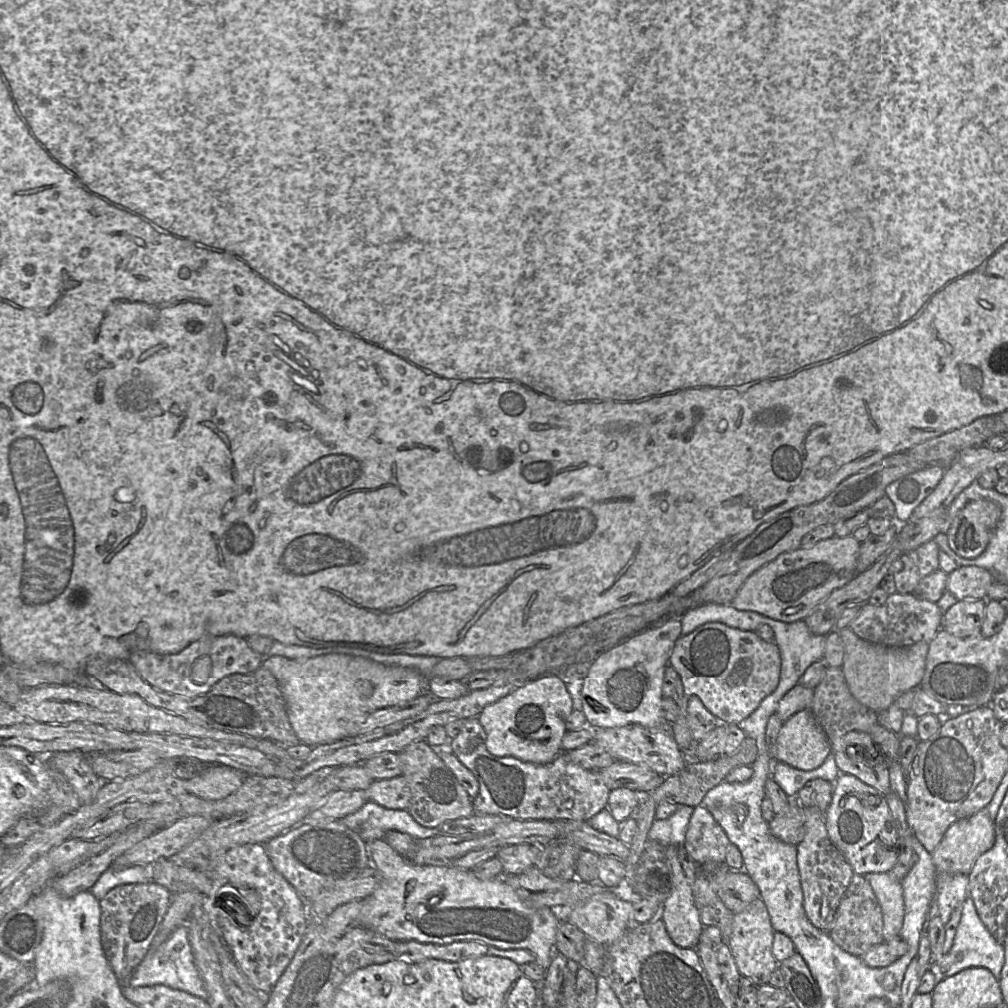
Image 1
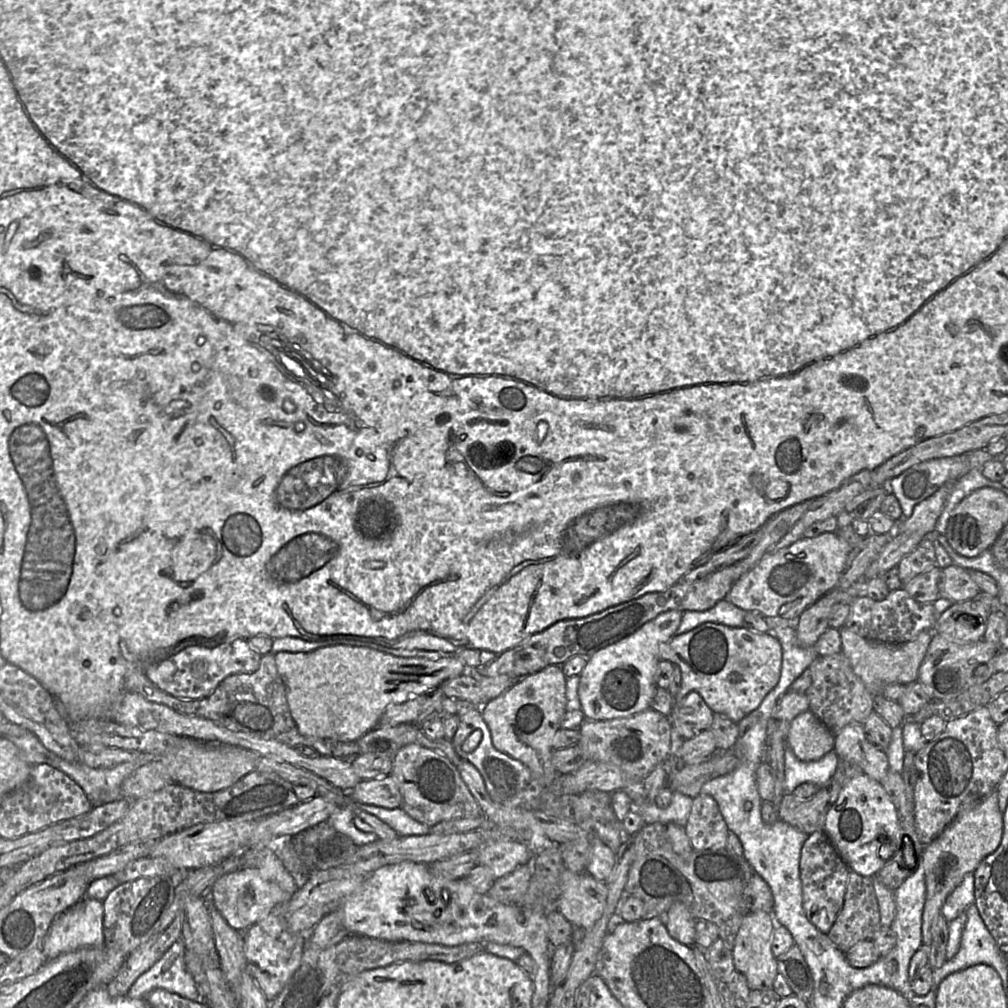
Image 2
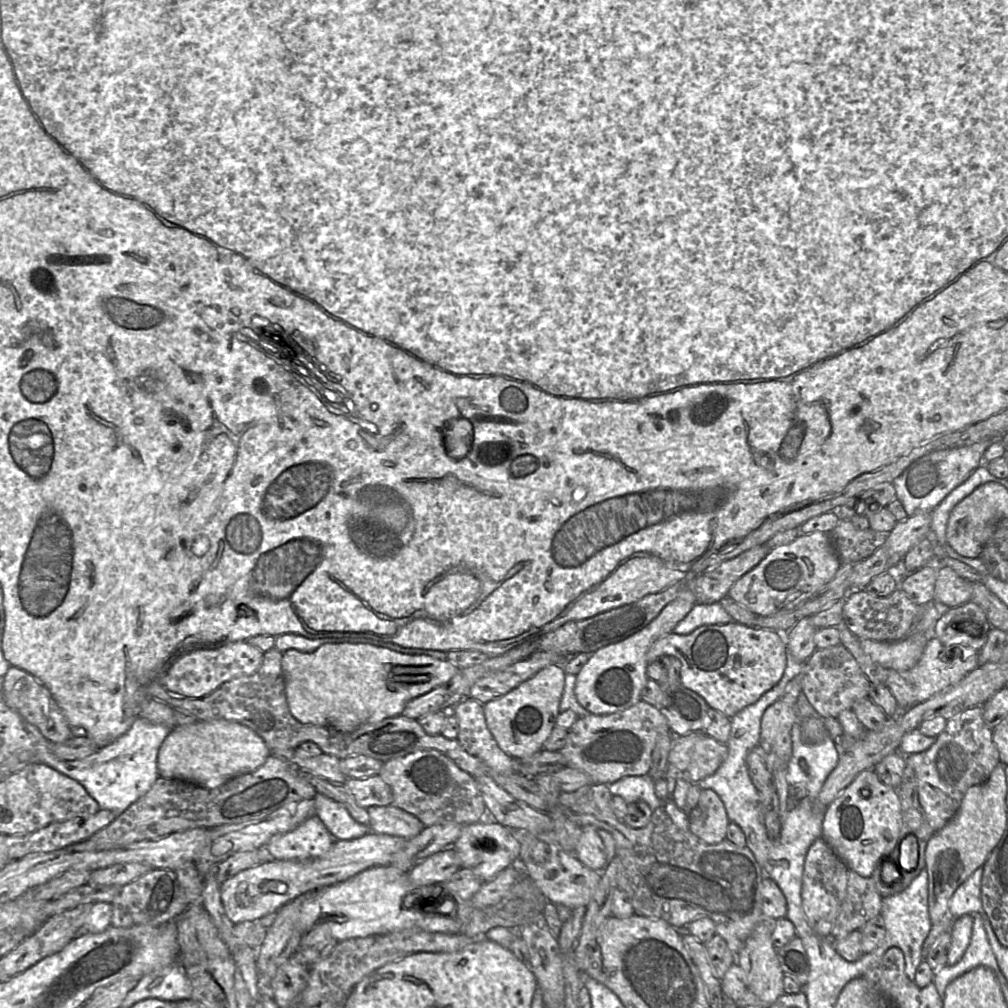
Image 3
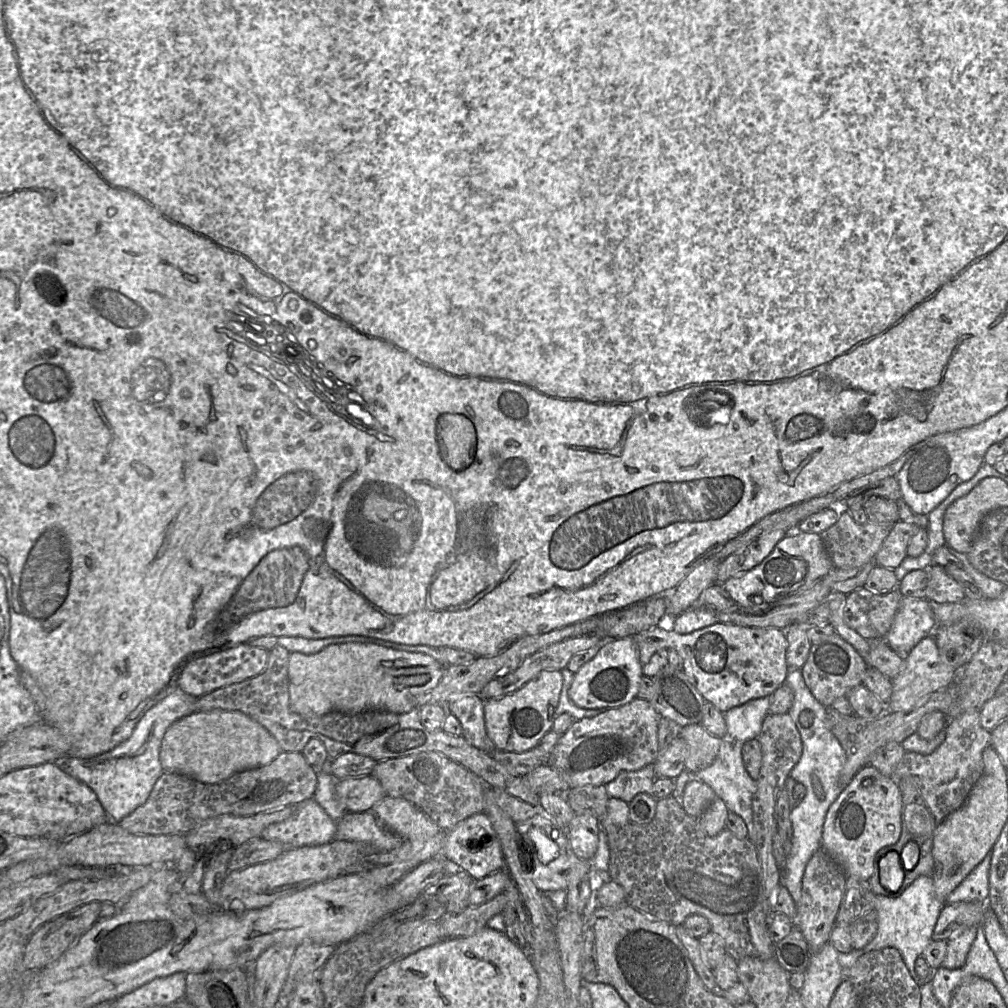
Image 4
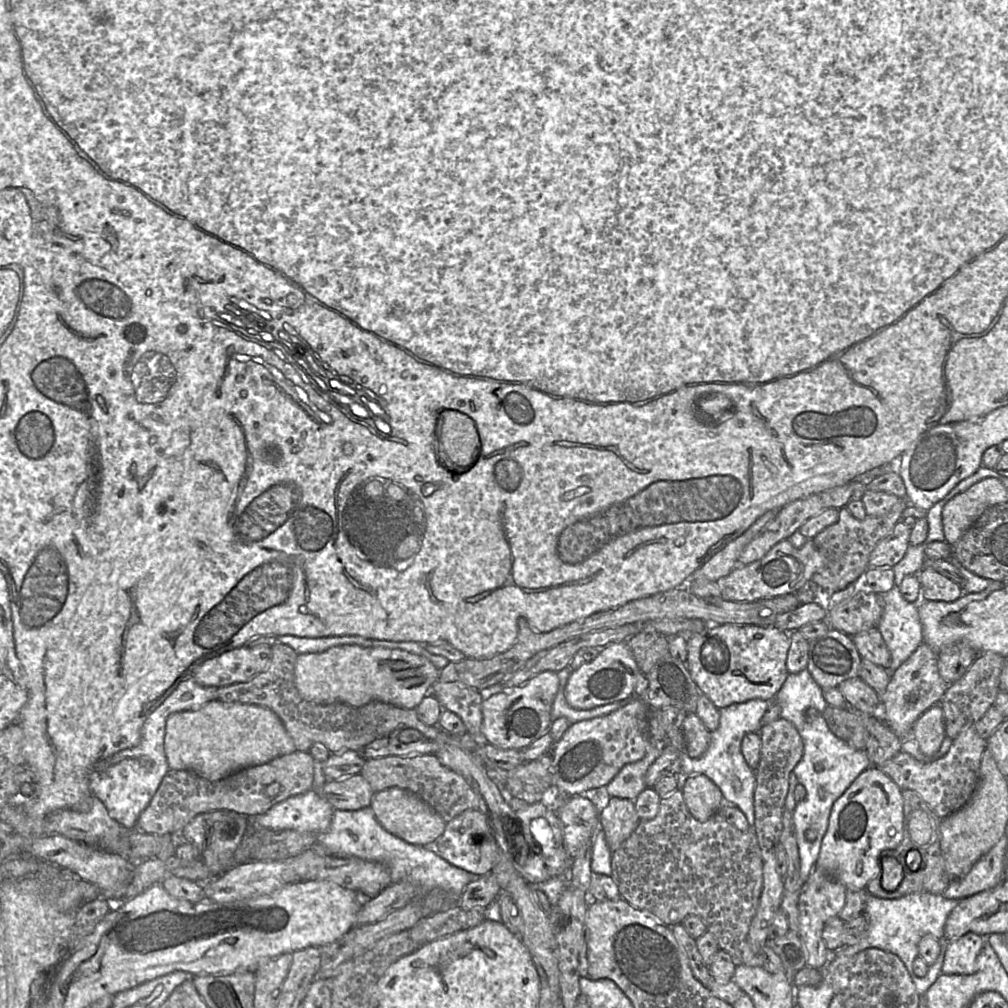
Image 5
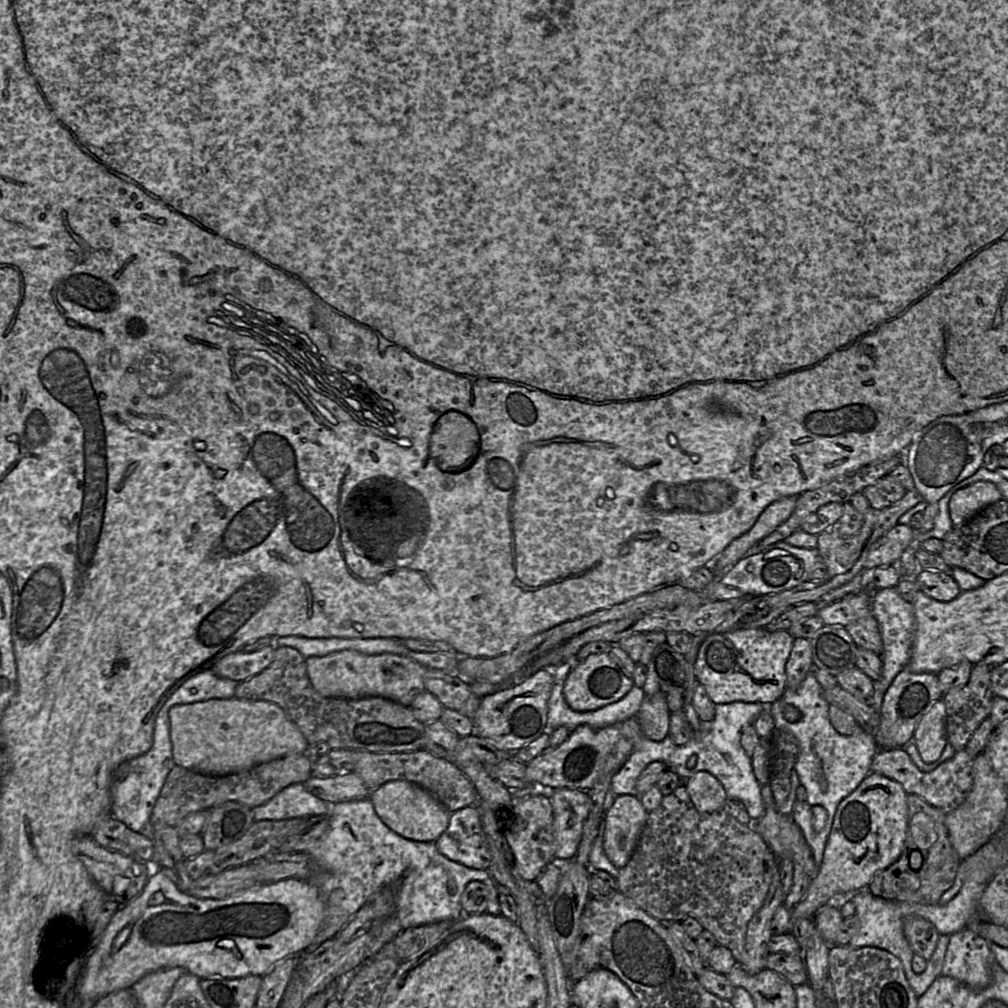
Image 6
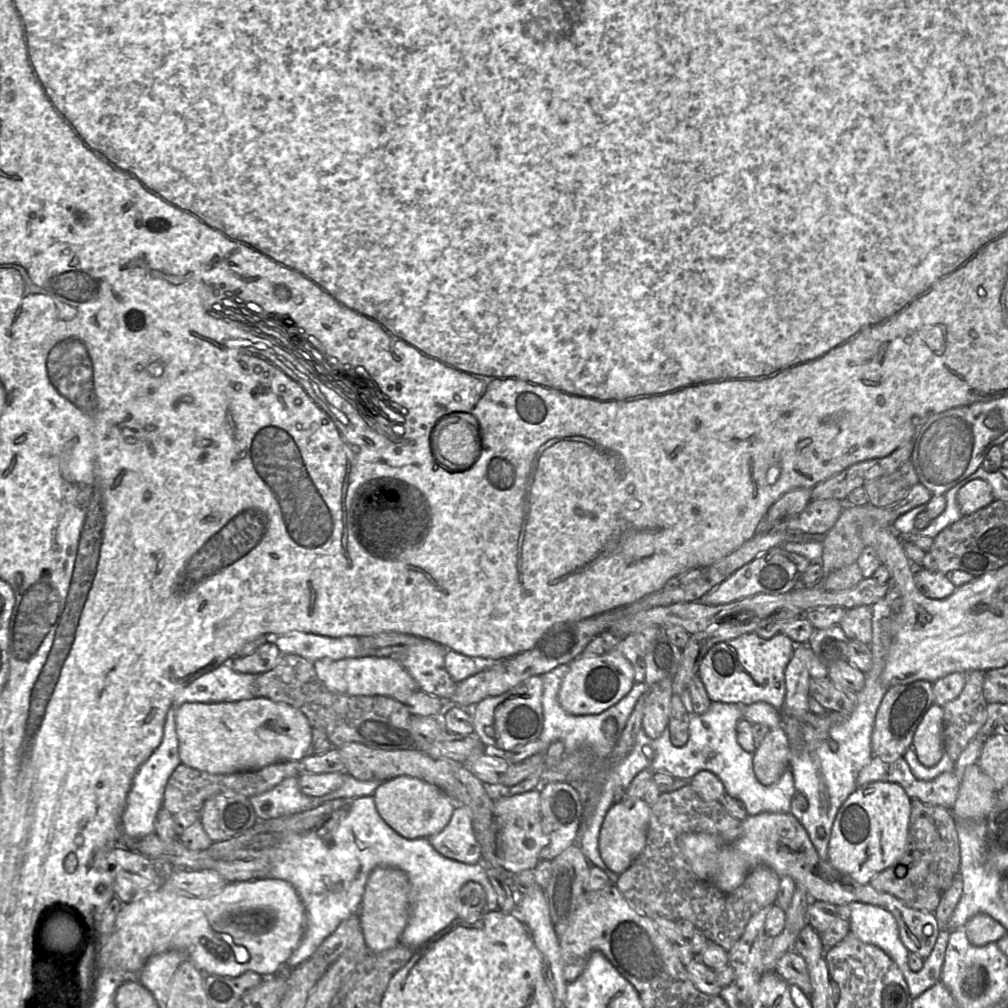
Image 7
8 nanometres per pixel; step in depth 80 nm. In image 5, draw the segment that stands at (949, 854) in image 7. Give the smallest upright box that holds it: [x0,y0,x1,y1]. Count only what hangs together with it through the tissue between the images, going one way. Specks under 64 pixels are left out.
[866,790,952,899]

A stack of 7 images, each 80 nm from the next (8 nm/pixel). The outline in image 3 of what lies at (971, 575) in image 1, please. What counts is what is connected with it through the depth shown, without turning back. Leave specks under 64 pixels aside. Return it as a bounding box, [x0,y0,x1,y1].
[934,567,971,608]

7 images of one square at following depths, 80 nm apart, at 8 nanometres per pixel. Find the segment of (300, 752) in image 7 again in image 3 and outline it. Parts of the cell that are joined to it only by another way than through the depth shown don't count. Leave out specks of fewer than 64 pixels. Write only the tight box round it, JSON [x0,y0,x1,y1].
[157,719,271,789]

